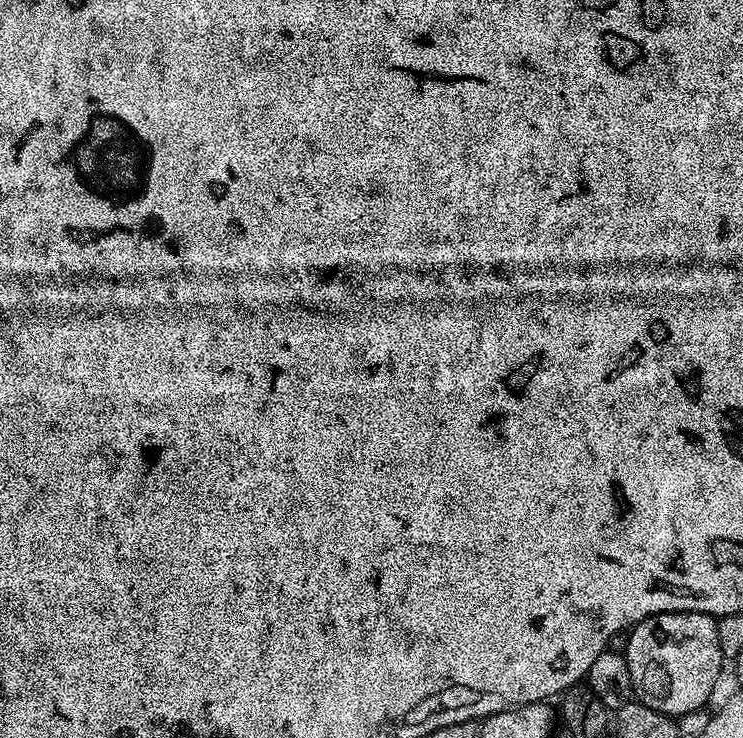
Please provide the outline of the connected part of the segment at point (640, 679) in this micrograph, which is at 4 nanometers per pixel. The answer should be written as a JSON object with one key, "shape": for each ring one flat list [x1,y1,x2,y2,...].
{"shape":[[663,612,646,618,627,633,626,655,635,699,665,716,679,718,687,712,703,709,720,680,720,667,726,664,722,646,718,646,717,617,704,612]]}

